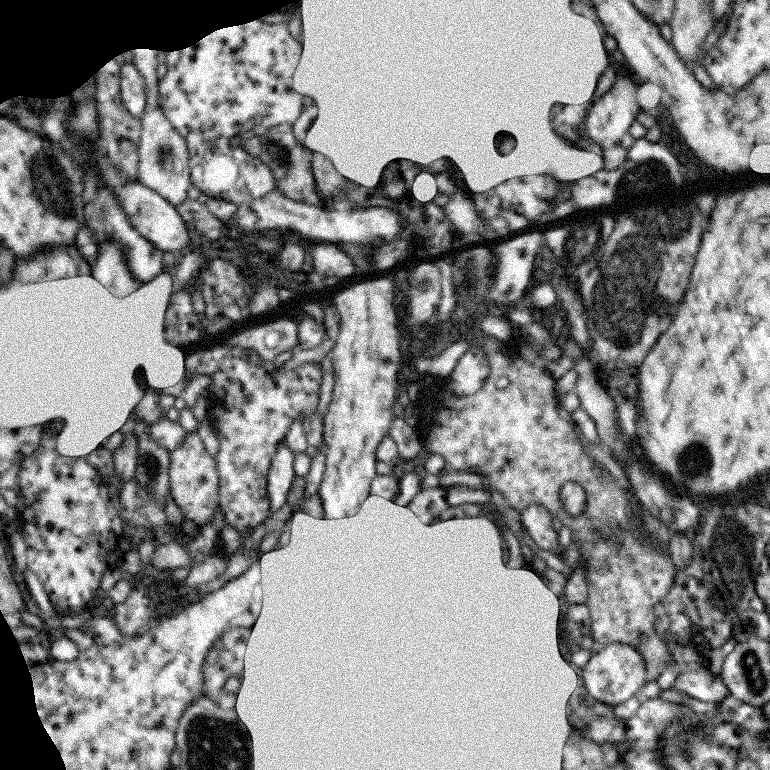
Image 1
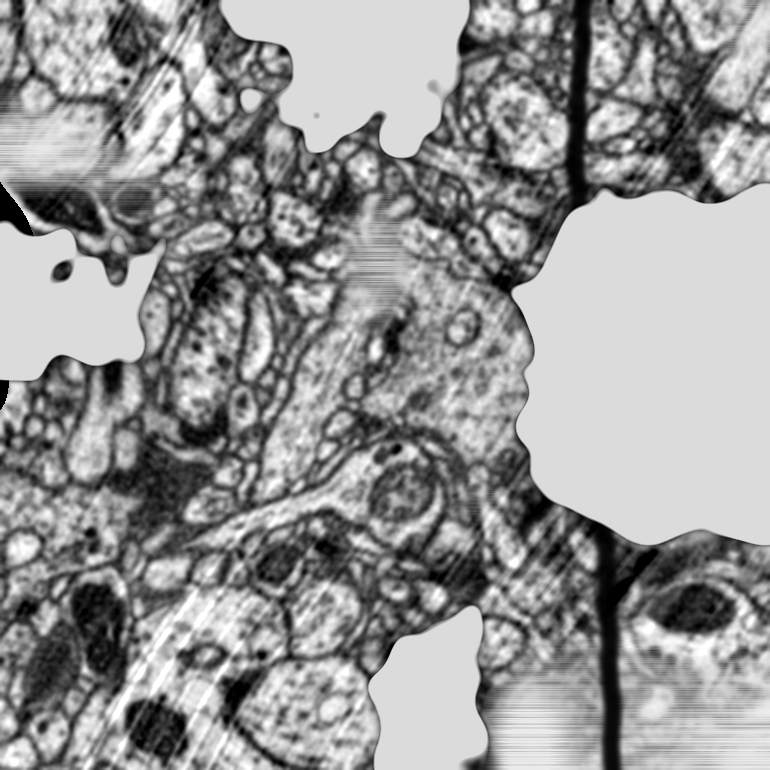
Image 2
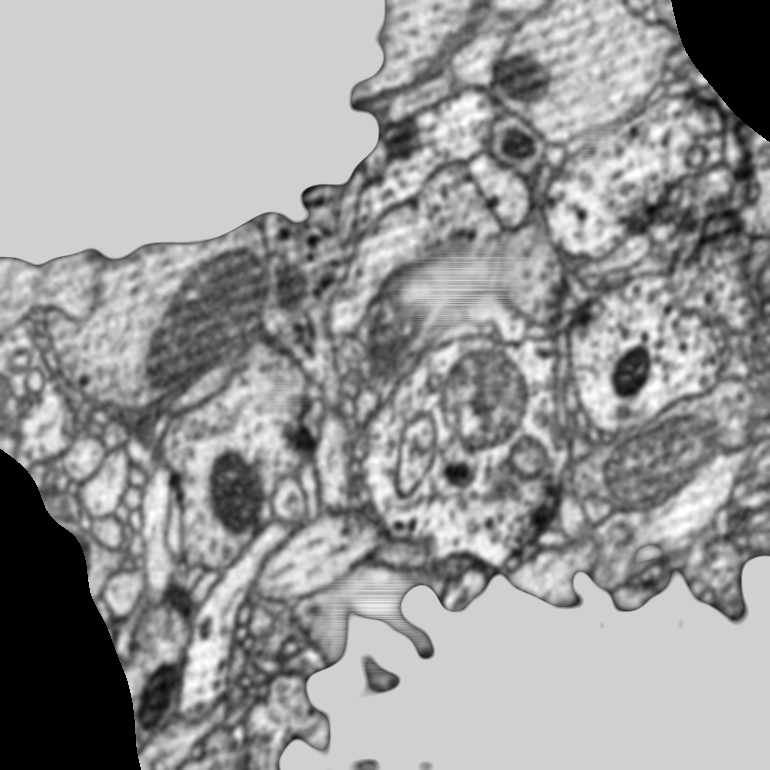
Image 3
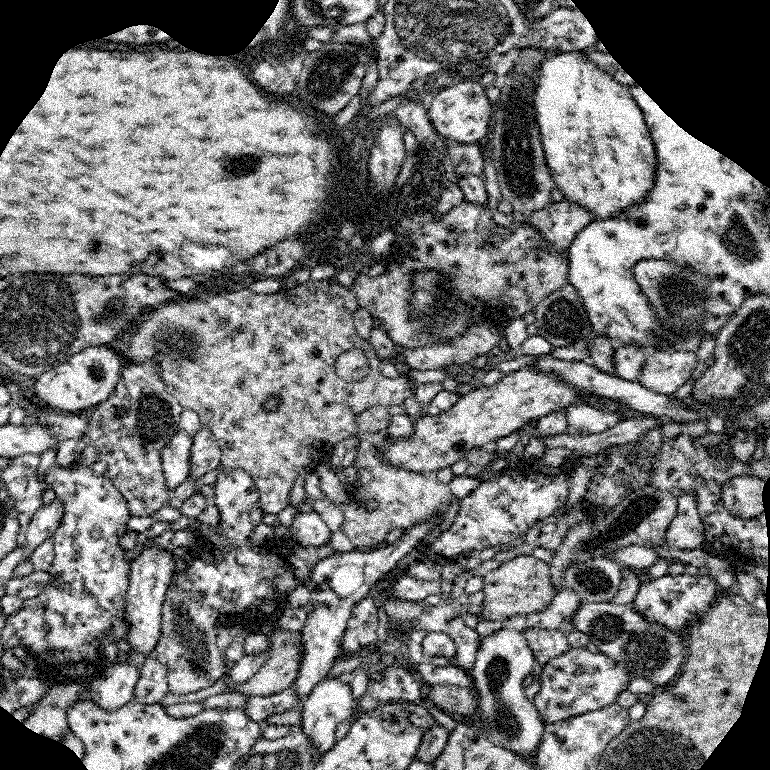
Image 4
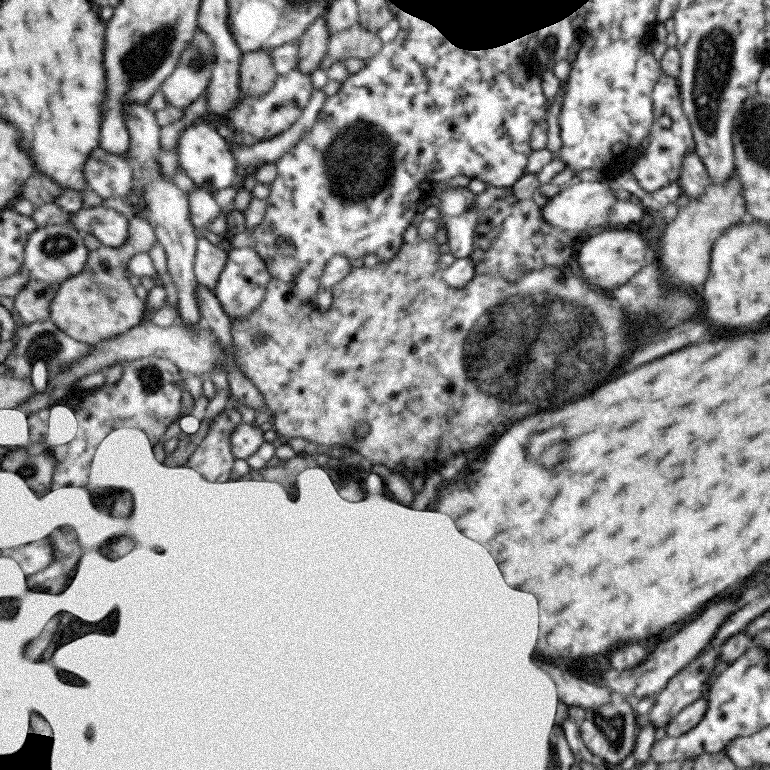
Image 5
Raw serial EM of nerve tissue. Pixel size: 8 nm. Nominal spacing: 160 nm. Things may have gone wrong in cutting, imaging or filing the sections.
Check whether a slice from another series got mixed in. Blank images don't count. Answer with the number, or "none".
3

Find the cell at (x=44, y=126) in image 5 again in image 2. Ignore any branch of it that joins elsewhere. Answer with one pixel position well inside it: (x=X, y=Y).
(x=83, y=39)

